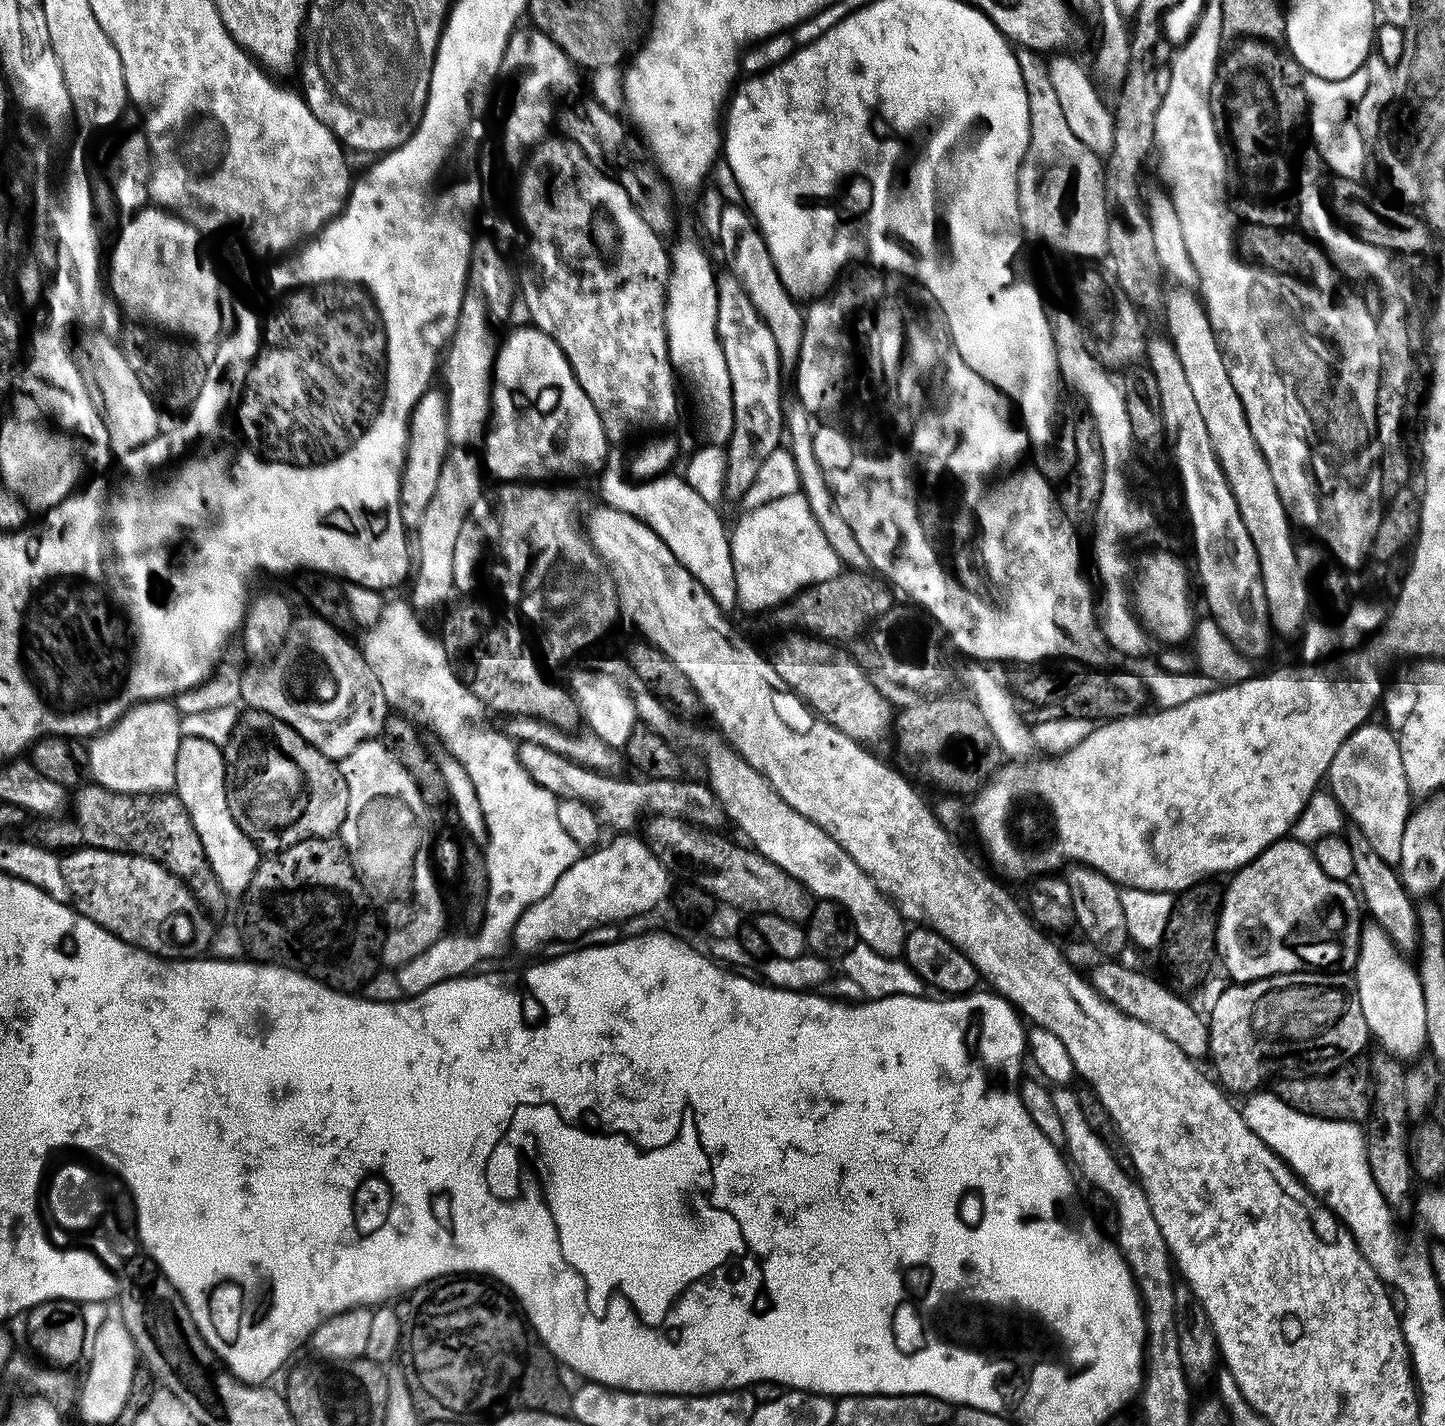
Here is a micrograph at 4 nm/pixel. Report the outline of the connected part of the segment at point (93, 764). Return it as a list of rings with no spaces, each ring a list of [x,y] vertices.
[[[171,699],[145,700],[129,708],[111,728],[91,737],[87,741],[88,766],[87,771],[95,783],[112,792],[125,794],[164,794],[176,786],[176,755],[182,739],[180,735],[181,714],[176,711],[176,705]]]

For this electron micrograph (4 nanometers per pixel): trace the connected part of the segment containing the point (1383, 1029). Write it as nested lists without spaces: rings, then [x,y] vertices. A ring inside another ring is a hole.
[[[1368,922],[1361,927],[1360,949],[1354,969],[1356,997],[1362,1002],[1362,1014],[1371,1039],[1375,1043],[1377,1040],[1383,1051],[1401,1062],[1415,1061],[1425,1051],[1428,1040],[1426,1002],[1422,998],[1417,969],[1411,963],[1408,965],[1408,960],[1409,957],[1393,944],[1379,924]]]

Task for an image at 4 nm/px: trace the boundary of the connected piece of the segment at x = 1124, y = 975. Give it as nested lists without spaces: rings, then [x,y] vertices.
[[[1099,961],[1088,974],[1088,981],[1092,988],[1104,1000],[1127,1014],[1128,1017],[1137,1018],[1145,1022],[1152,1029],[1165,1034],[1175,1045],[1189,1057],[1200,1060],[1209,1055],[1209,1034],[1207,1021],[1200,1016],[1184,999],[1175,991],[1170,992],[1164,985],[1148,974],[1116,962]]]

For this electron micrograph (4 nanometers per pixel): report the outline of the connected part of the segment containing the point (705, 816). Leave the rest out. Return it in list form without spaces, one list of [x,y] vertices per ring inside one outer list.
[[[525,740],[516,744],[516,757],[522,762],[530,778],[538,782],[538,786],[550,790],[560,800],[580,800],[583,804],[588,804],[592,807],[593,814],[600,819],[601,825],[608,827],[609,824],[616,828],[612,830],[620,834],[631,833],[635,829],[632,827],[636,823],[639,825],[645,814],[677,816],[679,820],[686,820],[704,830],[719,829],[719,824],[726,820],[718,798],[704,782],[685,778],[623,780],[623,775],[595,772],[592,768],[584,768],[572,760],[567,760],[562,754],[554,754],[554,750],[546,750],[546,746],[538,746],[538,742]]]

